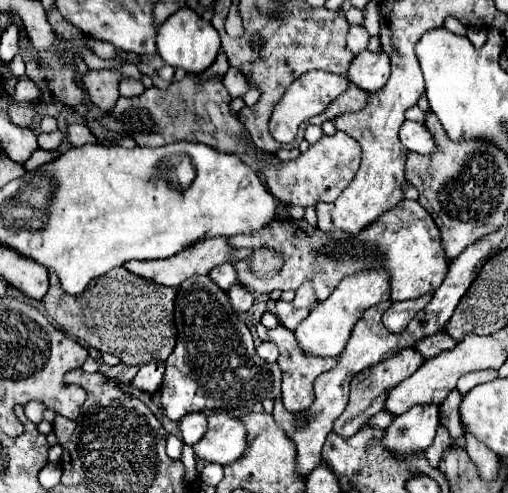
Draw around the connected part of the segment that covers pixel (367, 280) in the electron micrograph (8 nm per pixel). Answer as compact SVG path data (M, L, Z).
M385 270L359 272L359 274L353 274L345 280L341 280L341 284L333 290L333 294L325 302L317 304L309 312L309 316L297 326L295 340L301 348L301 352L309 354L309 356L321 356L321 358L339 356L349 340L351 328L361 318L361 314L369 306L375 306L385 300L389 300L389 276Z

